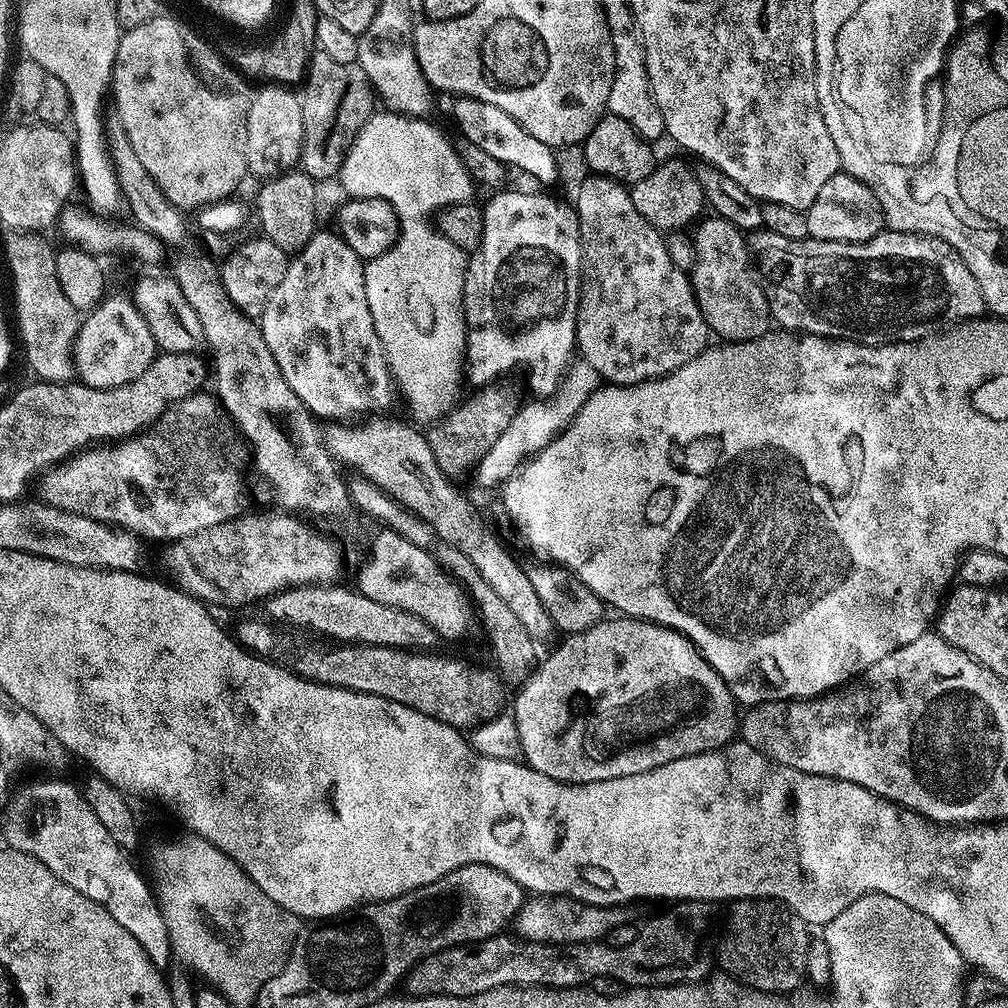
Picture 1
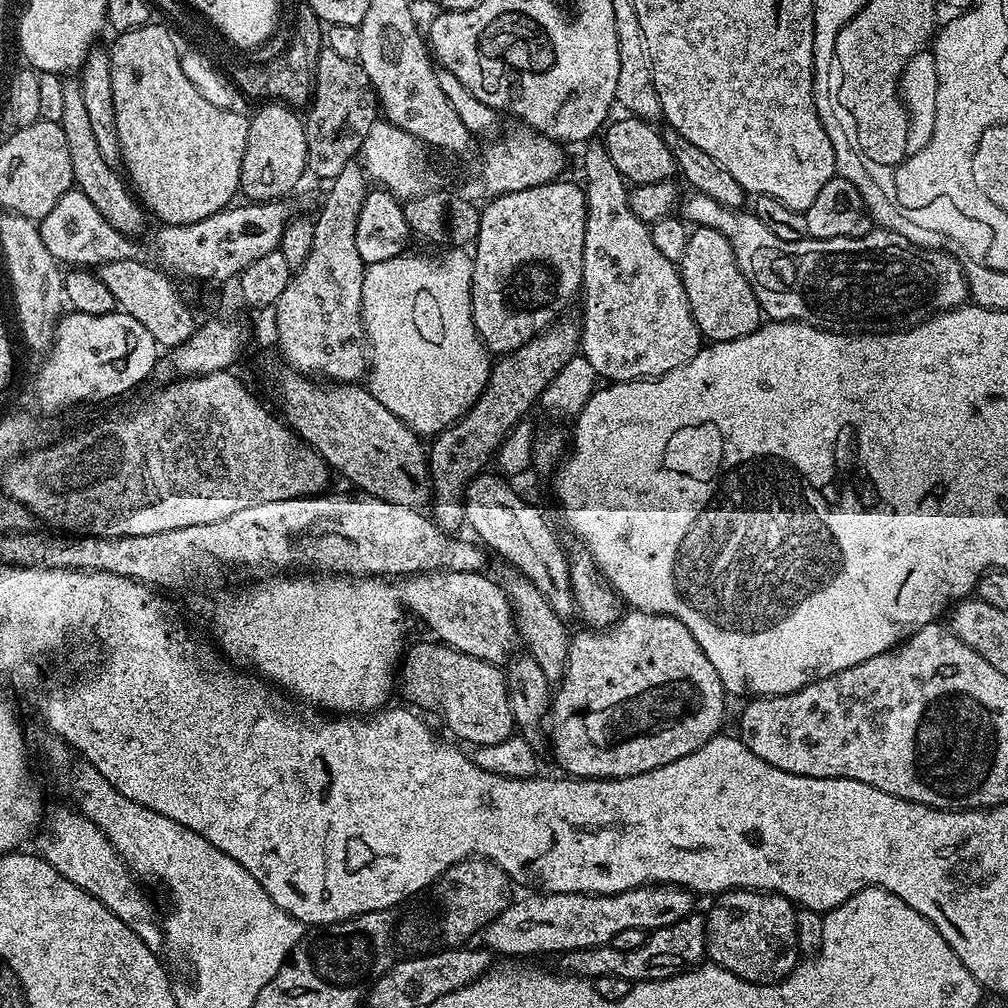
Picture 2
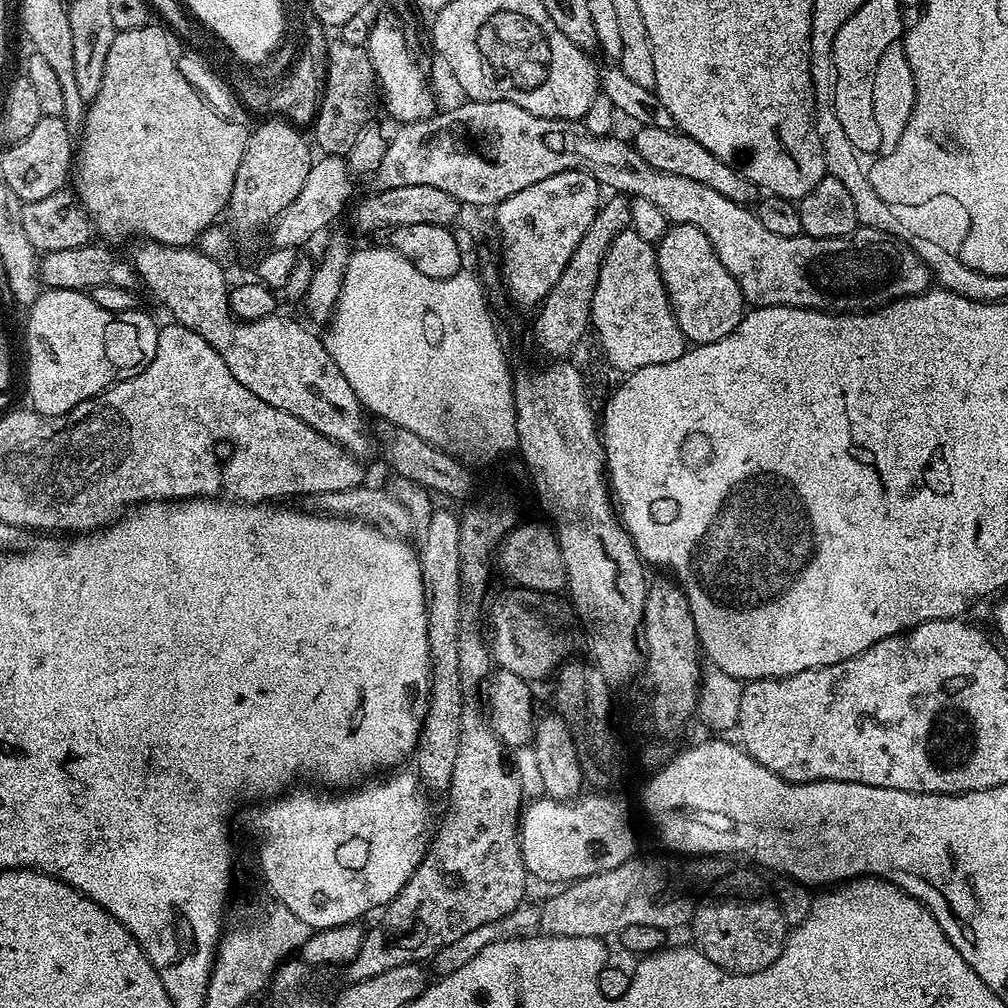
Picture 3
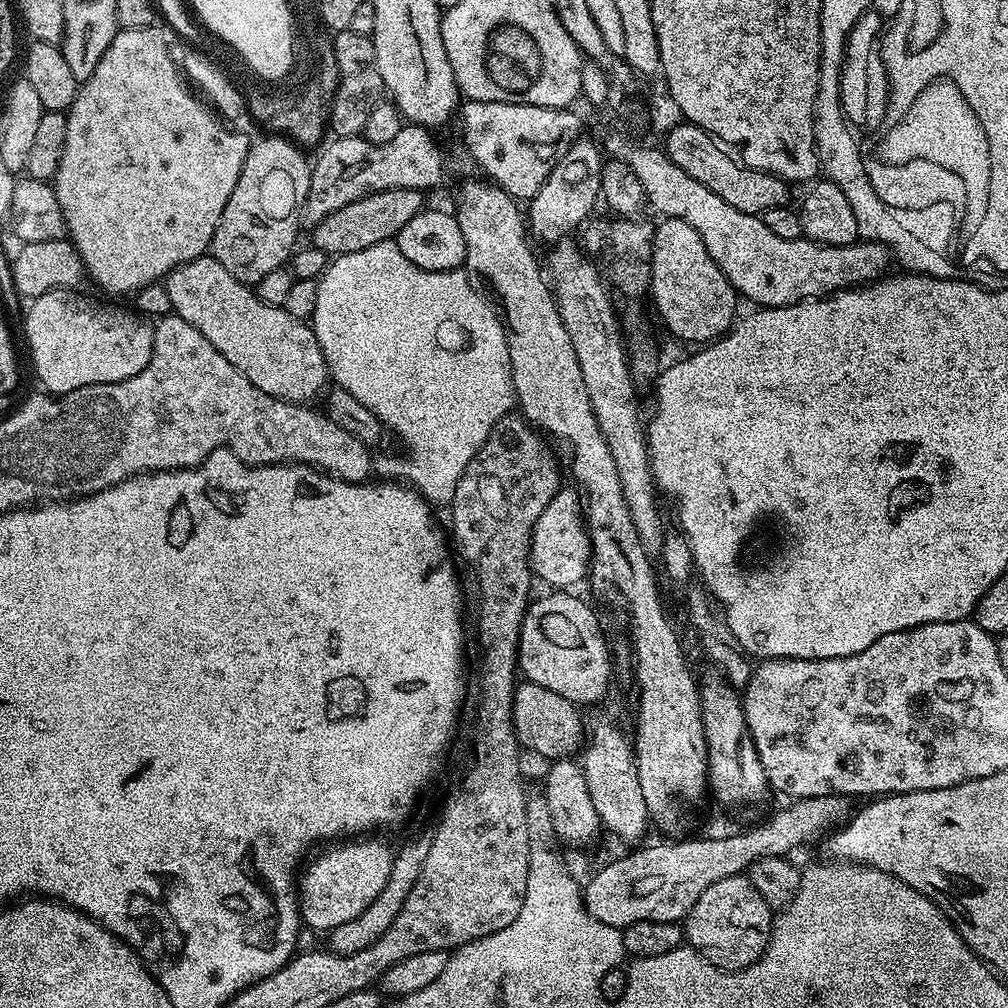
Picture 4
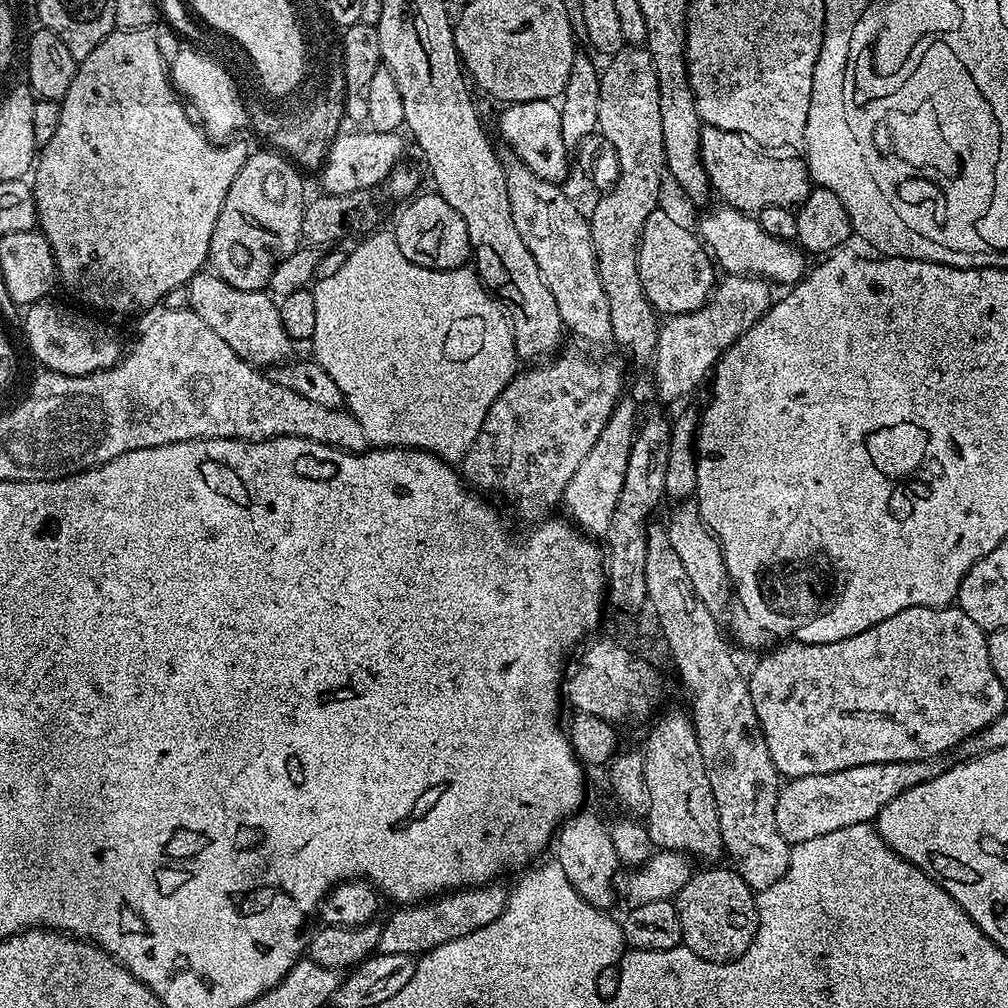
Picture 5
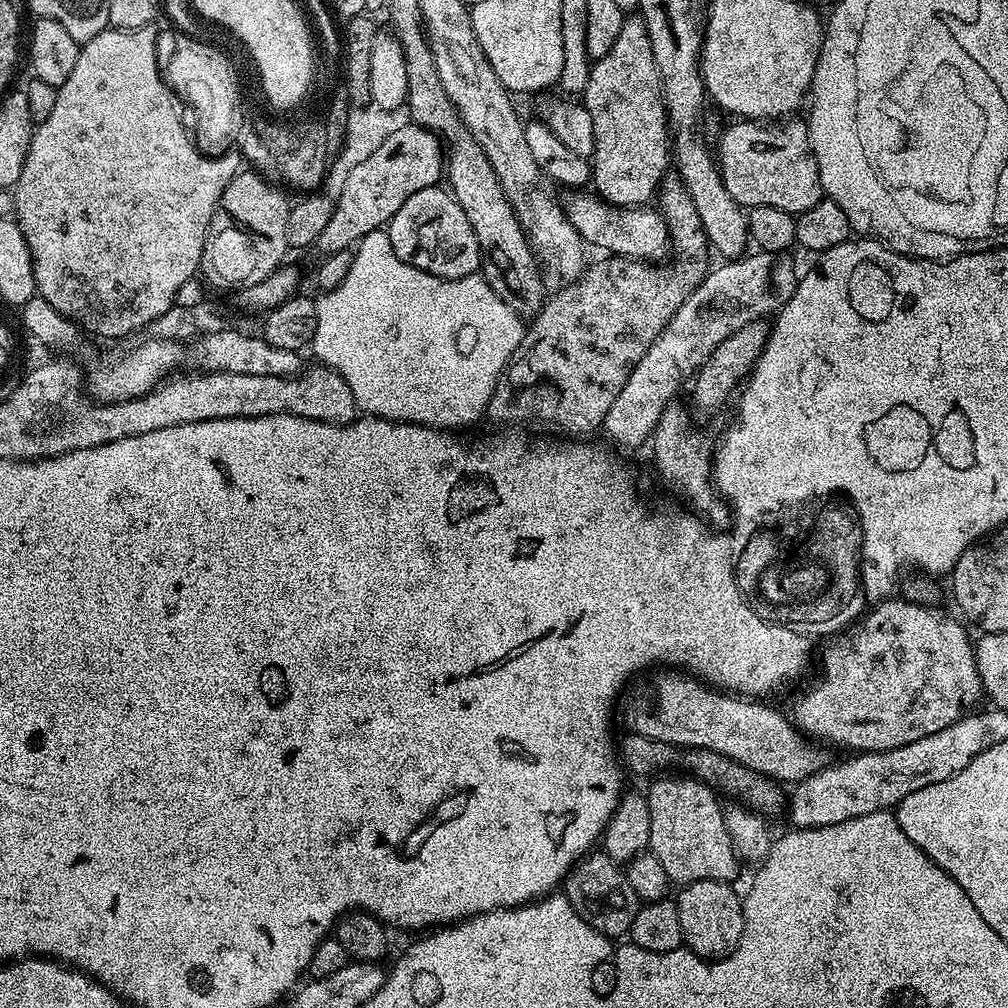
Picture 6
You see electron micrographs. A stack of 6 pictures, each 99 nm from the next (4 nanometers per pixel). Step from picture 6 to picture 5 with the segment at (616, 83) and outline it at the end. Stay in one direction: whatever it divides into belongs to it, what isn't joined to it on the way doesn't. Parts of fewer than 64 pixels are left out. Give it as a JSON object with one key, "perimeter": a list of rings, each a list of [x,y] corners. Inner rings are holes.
{"perimeter":[[[625,46],[603,65],[598,98],[599,135],[614,146],[620,173],[615,185],[590,211],[592,245],[598,278],[610,306],[612,340],[638,367],[653,363],[659,340],[661,321],[646,298],[640,281],[640,236],[650,214],[657,211],[660,183],[666,180],[664,143],[662,142],[662,110],[658,110],[658,74],[647,47]]]}

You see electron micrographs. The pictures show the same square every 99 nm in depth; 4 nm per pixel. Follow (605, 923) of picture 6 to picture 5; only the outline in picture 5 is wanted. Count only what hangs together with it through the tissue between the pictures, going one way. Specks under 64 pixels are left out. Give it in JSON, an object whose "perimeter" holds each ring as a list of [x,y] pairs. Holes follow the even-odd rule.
{"perimeter":[[[581,810],[560,825],[554,837],[555,848],[554,856],[560,861],[564,879],[570,882],[570,886],[574,886],[576,893],[586,902],[590,902],[590,906],[611,909],[611,904],[616,900],[616,892],[618,896],[616,871],[621,871],[622,865],[618,854],[614,854],[609,825],[604,825],[594,813]]]}

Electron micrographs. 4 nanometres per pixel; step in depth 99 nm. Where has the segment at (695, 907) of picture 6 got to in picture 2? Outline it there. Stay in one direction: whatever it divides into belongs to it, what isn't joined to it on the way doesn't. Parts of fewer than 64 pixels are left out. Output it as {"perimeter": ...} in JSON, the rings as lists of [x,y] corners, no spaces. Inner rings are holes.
{"perimeter":[[[734,888],[715,897],[716,905],[706,912],[706,956],[711,963],[751,984],[775,984],[791,976],[801,950],[796,945],[796,913],[791,900],[779,892],[758,892],[754,888]]]}

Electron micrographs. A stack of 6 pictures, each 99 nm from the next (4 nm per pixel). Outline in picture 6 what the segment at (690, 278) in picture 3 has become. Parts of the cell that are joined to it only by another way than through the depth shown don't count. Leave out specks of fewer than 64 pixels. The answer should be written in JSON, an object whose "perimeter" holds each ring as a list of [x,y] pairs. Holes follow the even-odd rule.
{"perimeter":[[[576,190],[563,205],[568,220],[578,230],[585,245],[605,248],[605,253],[626,256],[629,260],[660,262],[670,252],[670,237],[664,217],[652,206],[617,208],[588,190]],[[589,192],[589,193],[588,193]]]}

